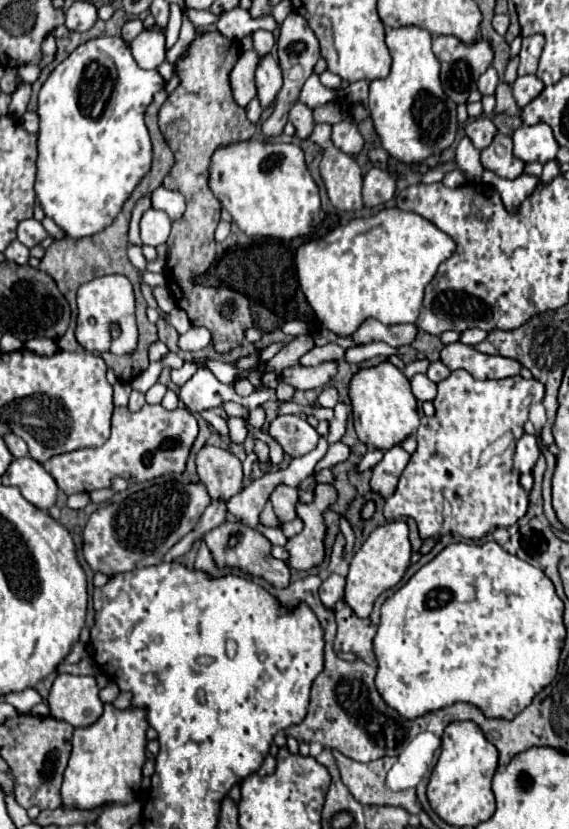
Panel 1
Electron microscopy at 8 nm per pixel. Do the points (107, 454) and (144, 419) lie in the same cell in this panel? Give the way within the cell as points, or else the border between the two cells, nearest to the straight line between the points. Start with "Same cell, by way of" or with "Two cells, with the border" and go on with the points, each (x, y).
Same cell, by way of (123, 437)

